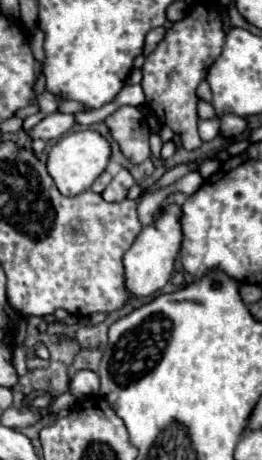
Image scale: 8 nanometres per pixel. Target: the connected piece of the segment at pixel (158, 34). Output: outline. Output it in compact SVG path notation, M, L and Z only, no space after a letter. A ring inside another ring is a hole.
M164 26L154 28L152 32L148 32L148 36L146 36L146 44L144 44L144 56L148 56L148 54L158 46L158 42L164 38L164 32L166 32Z

